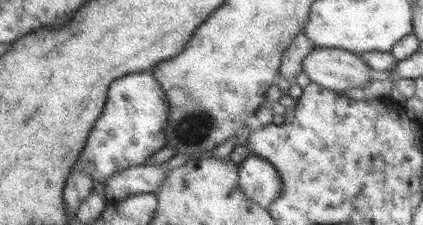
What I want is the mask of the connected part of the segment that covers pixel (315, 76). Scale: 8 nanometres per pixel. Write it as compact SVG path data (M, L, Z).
M315 48L303 60L303 72L311 82L337 94L369 85L371 69L359 54L340 48Z

